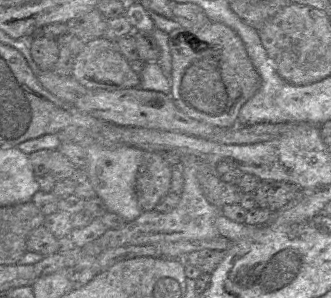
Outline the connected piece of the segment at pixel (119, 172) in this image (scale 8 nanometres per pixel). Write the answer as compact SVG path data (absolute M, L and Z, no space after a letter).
M77 143L84 145L87 151L87 173L97 197L101 198L109 212L116 213L123 217L127 222L131 222L139 217L143 212L136 196L135 181L139 165L142 161L143 152L141 149L133 146L120 146L116 148L107 148L103 145L93 143Z

